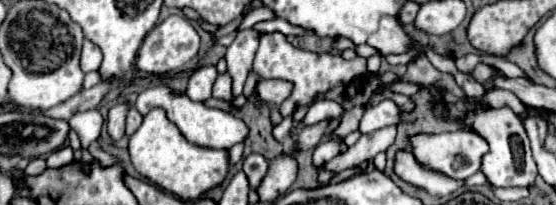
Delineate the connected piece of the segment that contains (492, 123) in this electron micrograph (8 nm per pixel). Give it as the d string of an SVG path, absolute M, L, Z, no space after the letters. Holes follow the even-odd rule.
M475 102L467 110L463 124L469 126L475 134L479 134L489 144L489 152L481 158L481 172L487 176L491 186L497 186L497 188L531 188L535 184L537 164L533 164L529 138L527 138L527 132L521 124L519 116L511 108L507 108L507 106L493 108L493 106L485 106L485 104ZM515 134L519 136L519 140L523 144L523 162L521 164L515 160L513 150L511 150L511 136L515 136Z

